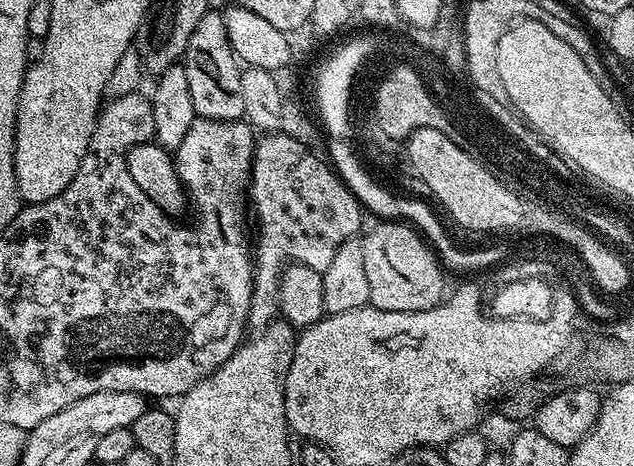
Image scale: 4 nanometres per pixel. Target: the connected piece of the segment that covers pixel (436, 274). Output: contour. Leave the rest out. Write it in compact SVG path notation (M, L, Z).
M378 221L362 239L364 269L368 276L369 306L385 311L423 311L443 302L443 264L430 243L402 221Z

